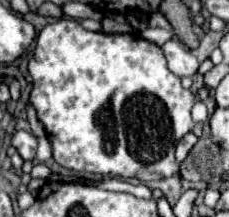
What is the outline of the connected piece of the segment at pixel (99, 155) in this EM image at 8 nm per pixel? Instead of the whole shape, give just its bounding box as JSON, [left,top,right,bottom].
[29,20,197,182]

